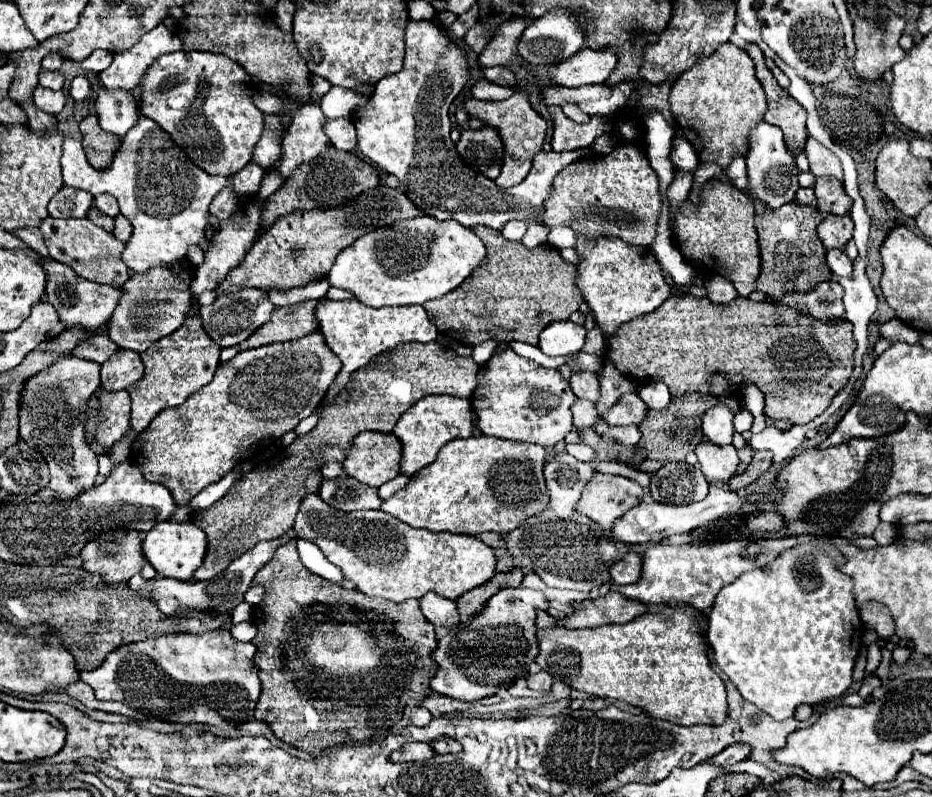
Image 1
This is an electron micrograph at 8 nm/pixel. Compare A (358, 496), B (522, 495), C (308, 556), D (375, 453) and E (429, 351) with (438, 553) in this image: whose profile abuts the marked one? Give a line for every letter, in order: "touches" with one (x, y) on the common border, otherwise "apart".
A: touches (341, 509)
B: touches (424, 528)
C: touches (323, 554)
D: apart
E: touches (300, 504)

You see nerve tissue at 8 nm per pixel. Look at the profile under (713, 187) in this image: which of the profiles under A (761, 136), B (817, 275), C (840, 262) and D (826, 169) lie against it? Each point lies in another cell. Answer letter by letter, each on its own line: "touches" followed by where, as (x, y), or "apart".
A: touches (751, 196)
B: touches (757, 246)
C: apart
D: apart

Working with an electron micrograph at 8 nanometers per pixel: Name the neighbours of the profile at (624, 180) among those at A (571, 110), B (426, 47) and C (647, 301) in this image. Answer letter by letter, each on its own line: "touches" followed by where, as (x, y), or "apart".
A: apart
B: touches (554, 180)
C: touches (613, 236)

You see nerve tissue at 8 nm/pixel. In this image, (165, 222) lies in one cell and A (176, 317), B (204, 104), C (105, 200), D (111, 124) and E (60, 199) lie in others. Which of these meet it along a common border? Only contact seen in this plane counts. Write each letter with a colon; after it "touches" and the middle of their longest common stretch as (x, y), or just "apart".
A: touches (158, 264)
B: touches (186, 153)
C: touches (113, 196)
D: touches (132, 127)
E: touches (79, 189)

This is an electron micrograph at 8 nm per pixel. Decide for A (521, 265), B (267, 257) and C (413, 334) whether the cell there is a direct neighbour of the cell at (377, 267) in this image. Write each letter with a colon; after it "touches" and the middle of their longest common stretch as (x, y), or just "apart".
A: touches (470, 272)
B: touches (367, 233)
C: touches (386, 306)

